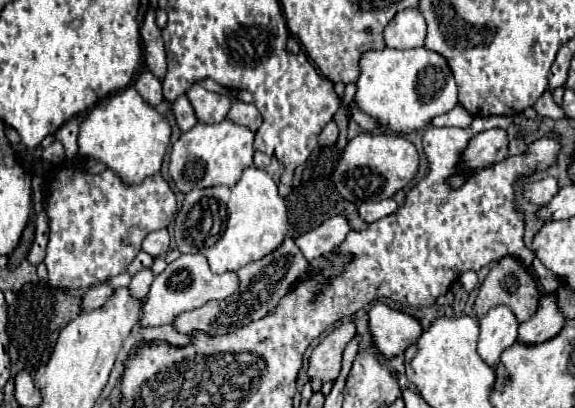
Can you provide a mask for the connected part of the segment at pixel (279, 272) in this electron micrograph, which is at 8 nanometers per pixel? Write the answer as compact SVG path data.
M286 237L282 241L282 245L278 249L274 249L270 255L238 269L238 279L240 279L238 295L230 295L224 301L208 301L198 309L186 311L174 321L174 325L180 333L186 333L186 335L190 335L194 329L206 331L210 335L226 335L238 327L244 327L250 321L262 319L298 283L298 279L308 271L308 265L310 265L308 259L302 255L302 251L294 243L294 239Z

